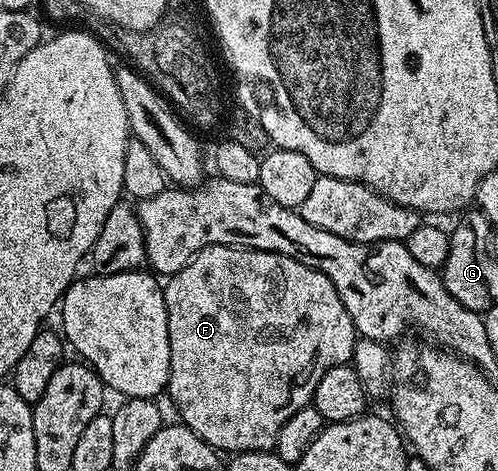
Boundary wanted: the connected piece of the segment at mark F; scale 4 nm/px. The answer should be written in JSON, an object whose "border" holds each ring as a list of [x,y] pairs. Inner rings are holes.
{"border":[[[206,246],[189,260],[189,264],[185,264],[185,268],[166,279],[163,295],[169,324],[169,380],[166,393],[171,394],[172,404],[179,409],[178,421],[219,452],[274,451],[279,429],[285,424],[285,420],[289,420],[293,412],[301,412],[301,408],[312,405],[321,376],[325,376],[329,368],[348,365],[354,356],[357,341],[355,325],[349,312],[345,312],[345,304],[341,304],[339,289],[333,284],[333,280],[284,254],[245,250],[241,246]]]}

